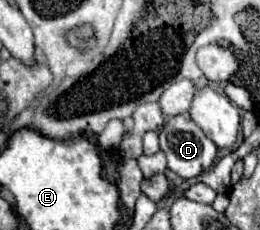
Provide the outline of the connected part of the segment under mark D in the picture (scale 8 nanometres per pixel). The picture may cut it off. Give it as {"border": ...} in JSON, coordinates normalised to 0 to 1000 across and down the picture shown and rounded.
{"border":[[[723,496],[638,513],[608,600],[615,652],[638,670],[646,730],[708,783],[808,739],[831,696],[831,626],[738,530]]]}

